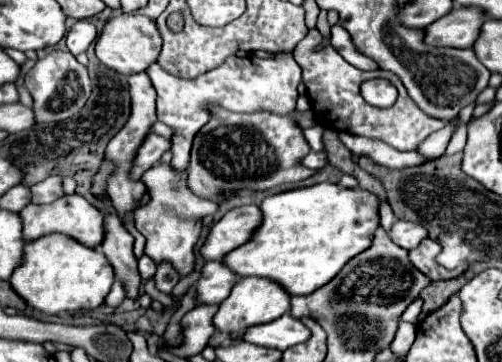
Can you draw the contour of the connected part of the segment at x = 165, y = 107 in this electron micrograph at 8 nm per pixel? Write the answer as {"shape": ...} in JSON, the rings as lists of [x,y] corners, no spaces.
{"shape":[[[279,53],[275,59],[259,59],[255,55],[249,57],[231,55],[225,59],[225,63],[195,79],[175,77],[157,63],[151,65],[147,73],[153,81],[153,87],[157,89],[157,119],[173,129],[171,165],[175,169],[187,169],[193,137],[211,117],[209,113],[211,101],[237,113],[255,113],[255,111],[293,113],[299,97],[297,87],[301,83],[301,67],[293,61],[291,53]]]}

